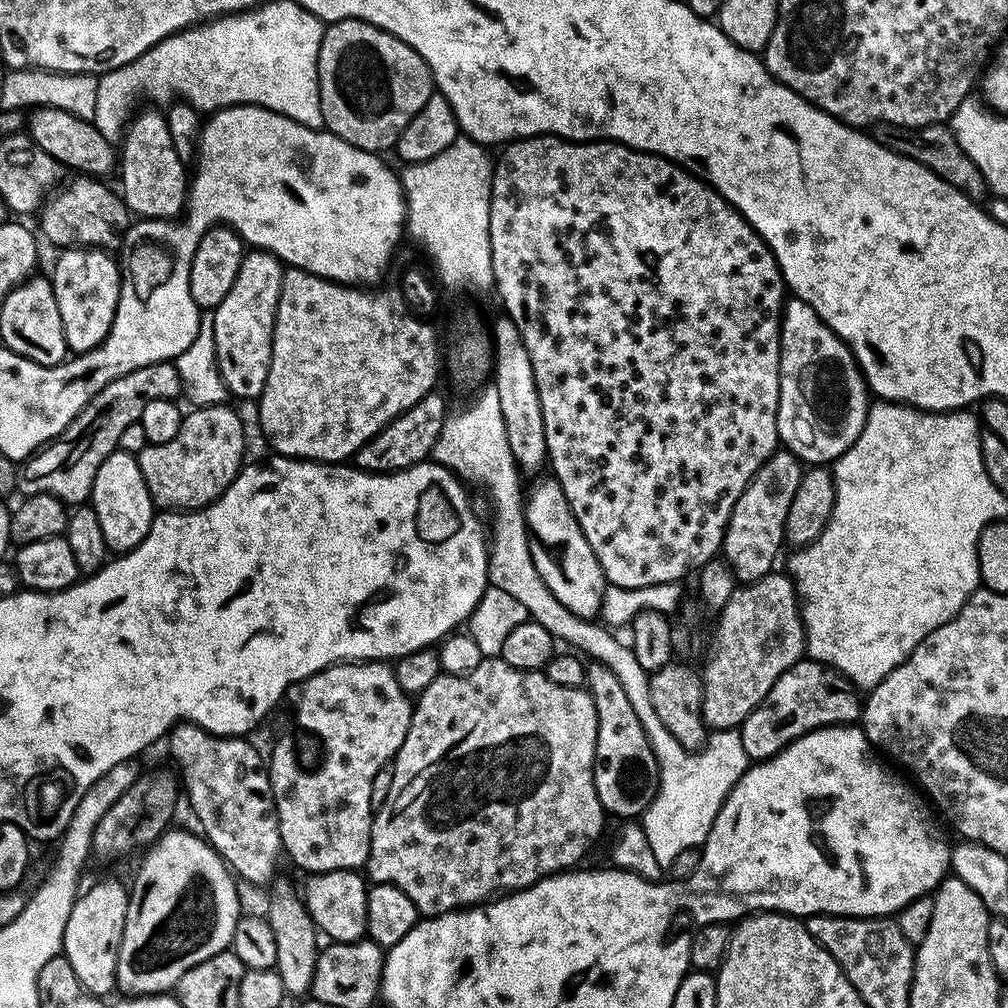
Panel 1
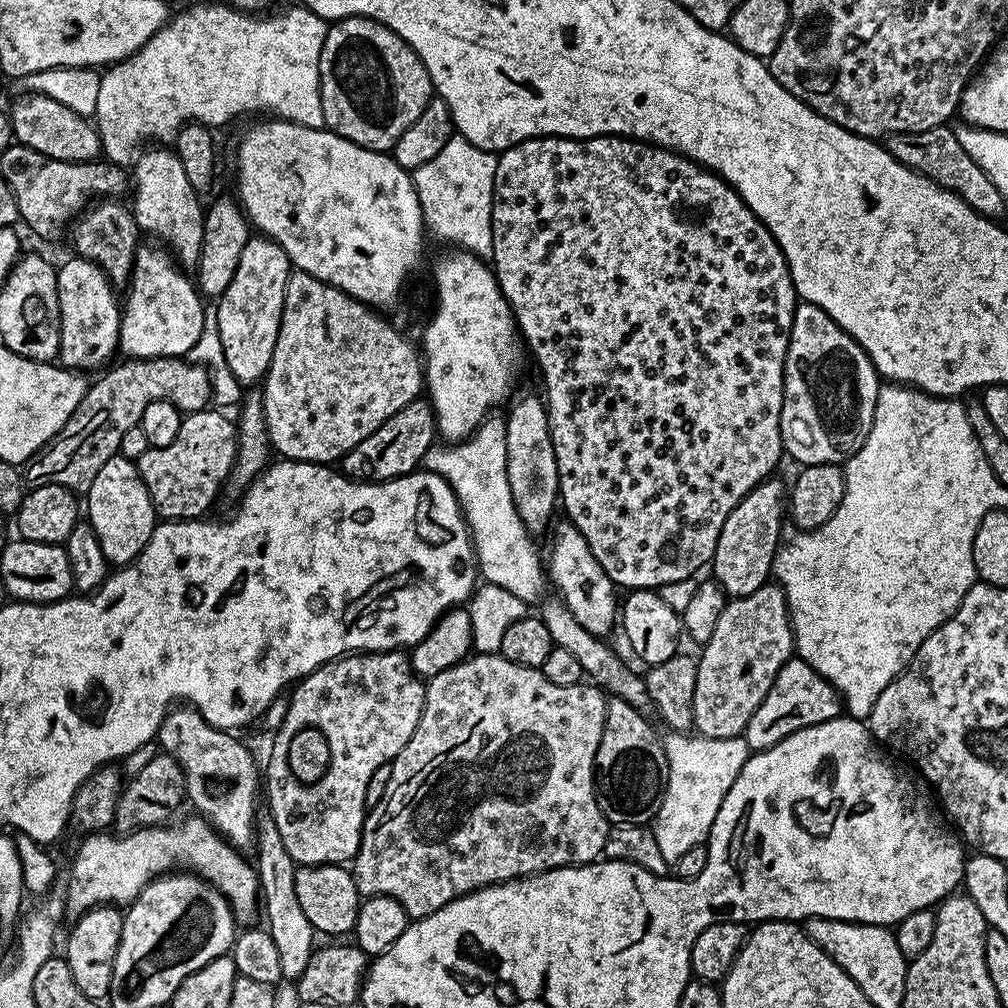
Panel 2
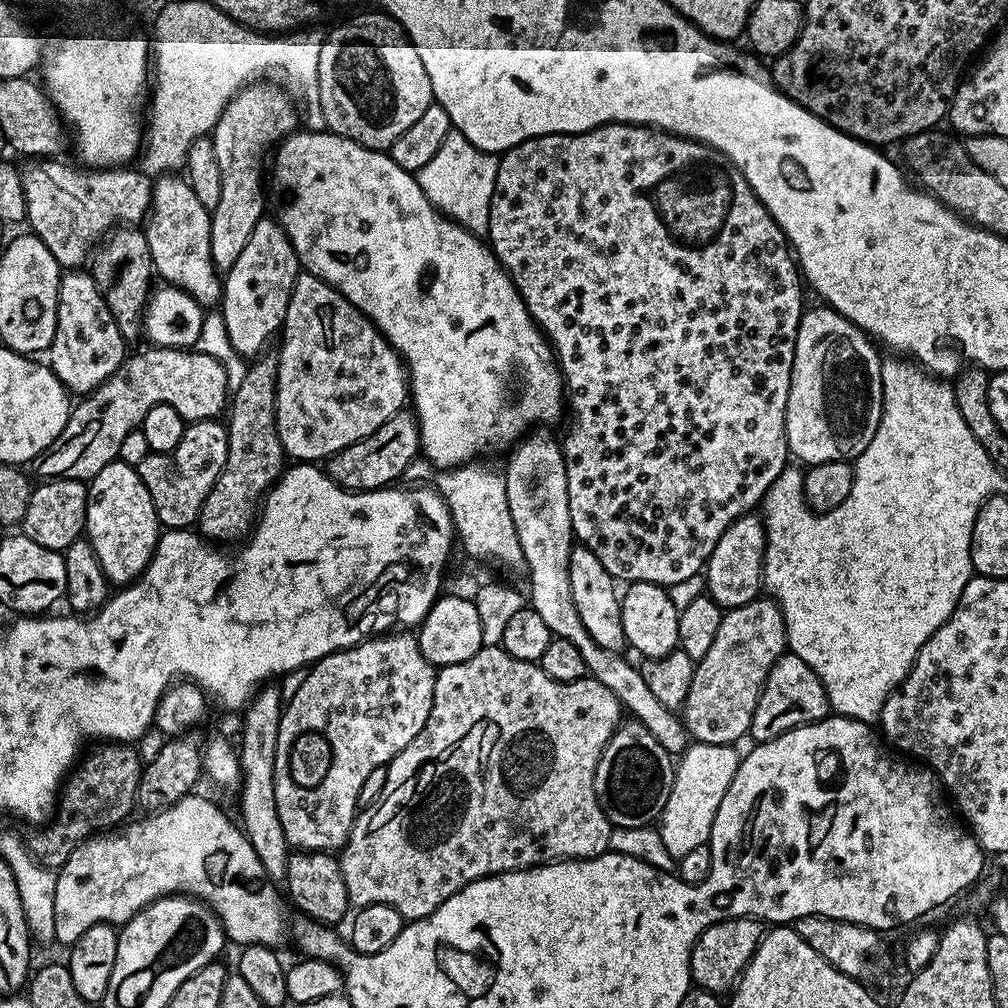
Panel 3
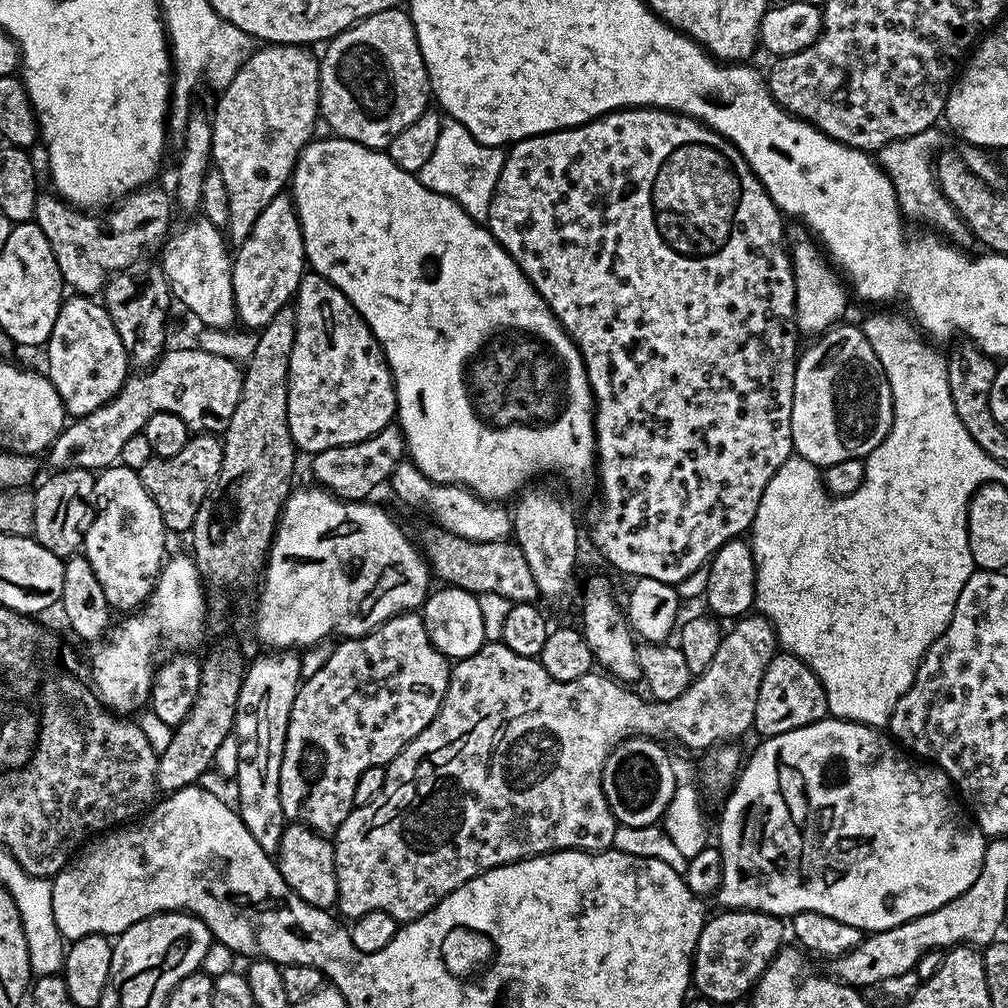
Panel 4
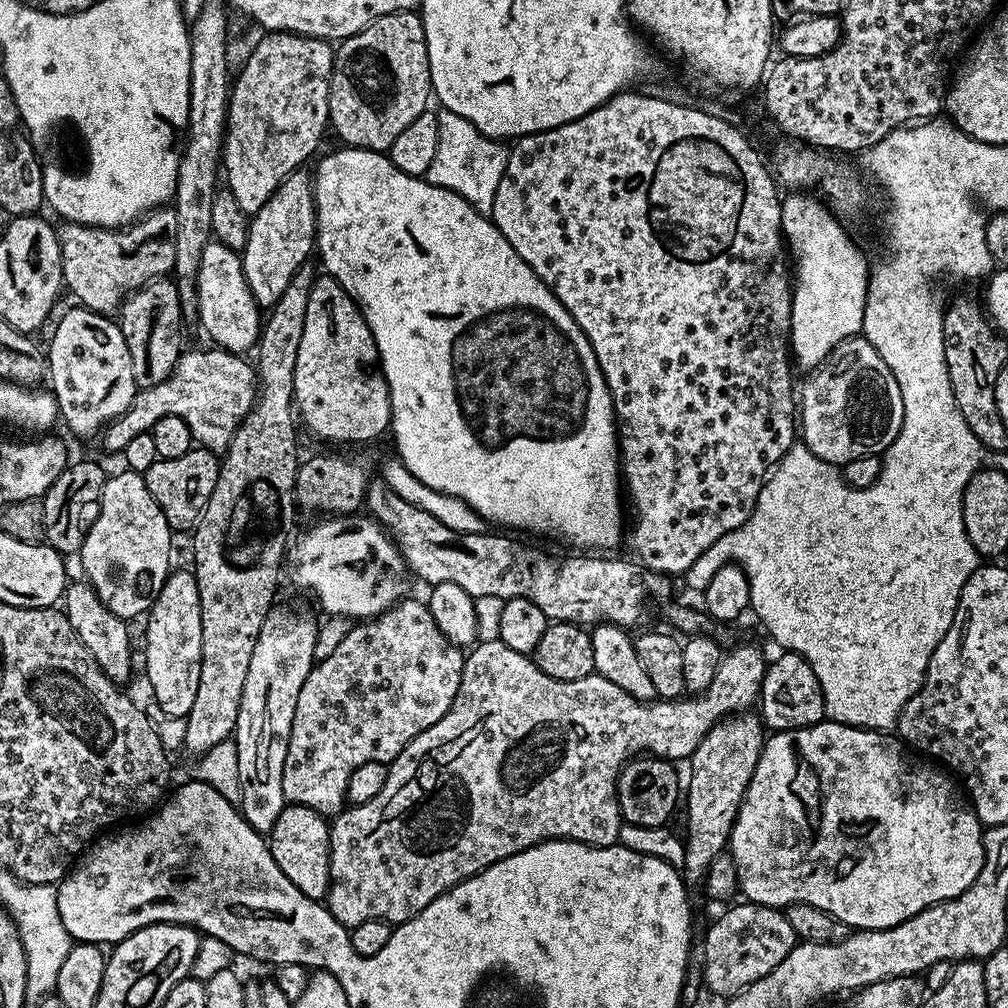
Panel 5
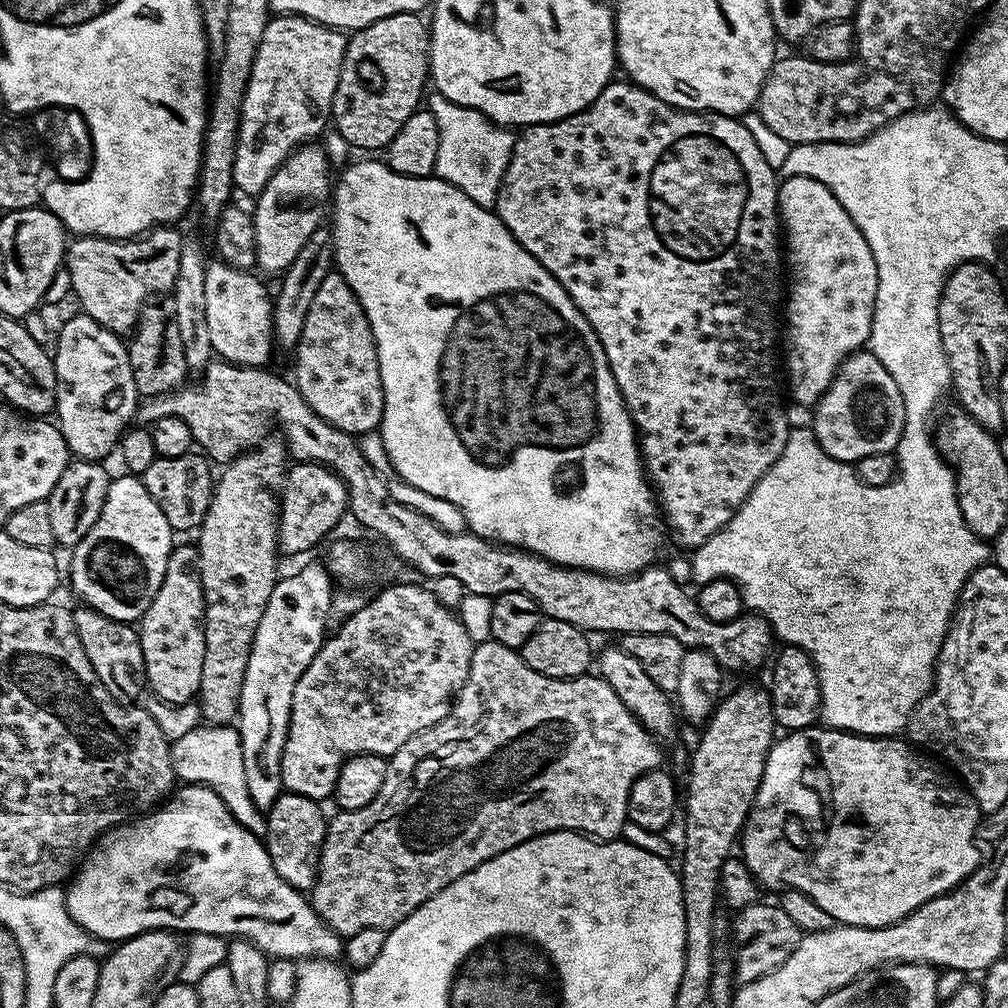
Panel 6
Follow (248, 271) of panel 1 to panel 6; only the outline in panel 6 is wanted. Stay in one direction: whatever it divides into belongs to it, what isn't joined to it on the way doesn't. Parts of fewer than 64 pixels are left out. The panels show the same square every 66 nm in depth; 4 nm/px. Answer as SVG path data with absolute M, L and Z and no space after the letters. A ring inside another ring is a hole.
M309 142L300 145L284 159L284 165L266 182L260 195L255 197L252 221L254 222L254 242L256 243L256 268L261 273L276 272L282 274L298 258L298 250L306 246L306 238L314 234L325 223L326 209L330 204L330 193L334 188L334 176L328 173L328 156L319 148L319 143Z

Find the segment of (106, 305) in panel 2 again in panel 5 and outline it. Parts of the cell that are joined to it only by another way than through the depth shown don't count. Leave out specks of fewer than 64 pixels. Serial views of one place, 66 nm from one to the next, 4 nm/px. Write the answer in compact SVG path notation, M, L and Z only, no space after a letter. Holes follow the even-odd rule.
M75 306L56 324L52 332L52 341L46 347L46 376L52 385L50 391L56 397L59 419L76 436L92 436L112 423L126 411L137 394L131 368L130 352L126 338L115 319L102 312L91 312L89 308Z

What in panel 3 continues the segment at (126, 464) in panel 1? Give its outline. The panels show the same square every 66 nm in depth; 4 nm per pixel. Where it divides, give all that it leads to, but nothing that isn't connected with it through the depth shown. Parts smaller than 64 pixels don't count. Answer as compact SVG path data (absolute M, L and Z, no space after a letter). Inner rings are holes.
M119 458L110 461L88 484L88 502L86 538L94 546L94 554L106 574L109 585L127 586L133 580L138 580L146 570L156 549L156 542L162 535L162 525L156 519L150 490L146 490L139 471L131 464L122 463Z

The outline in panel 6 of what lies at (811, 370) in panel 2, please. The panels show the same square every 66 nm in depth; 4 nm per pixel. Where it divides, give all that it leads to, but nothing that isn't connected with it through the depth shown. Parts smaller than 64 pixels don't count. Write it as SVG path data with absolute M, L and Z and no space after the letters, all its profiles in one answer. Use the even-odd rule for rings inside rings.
M870 350L853 352L840 364L836 371L836 377L830 382L830 386L824 392L823 398L814 405L816 417L810 421L810 427L816 434L816 441L830 454L830 458L855 462L862 458L870 458L870 454L882 454L883 452L895 453L900 447L900 439L906 434L904 428L904 403L900 393L900 384L890 378L890 370L878 362L876 355Z

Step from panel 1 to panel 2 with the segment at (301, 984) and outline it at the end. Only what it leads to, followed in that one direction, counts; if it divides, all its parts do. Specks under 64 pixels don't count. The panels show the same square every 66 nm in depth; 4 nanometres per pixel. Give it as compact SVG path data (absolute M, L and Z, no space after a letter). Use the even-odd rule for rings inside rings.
M267 814L261 815L256 825L255 852L254 867L256 877L260 880L262 912L263 915L264 912L268 915L266 927L274 938L274 946L278 946L278 959L282 965L284 980L295 982L302 974L302 970L306 970L306 962L310 962L318 936L310 926L310 918L306 918L306 914L298 902L298 894L294 890L294 874L298 865L290 858L290 854L286 854L286 846L282 843L282 834L278 834L278 826L274 826L272 817Z

